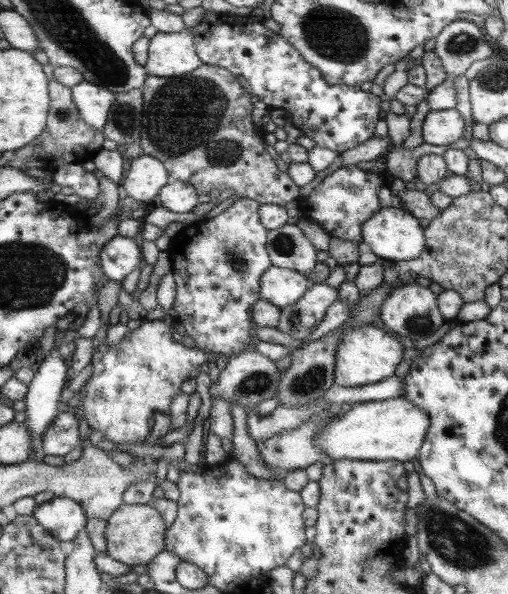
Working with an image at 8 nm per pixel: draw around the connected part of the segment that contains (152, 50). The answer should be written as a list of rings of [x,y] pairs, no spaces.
[[[192,19],[188,20],[189,27],[179,32],[156,32],[148,39],[146,63],[147,74],[163,78],[186,75],[194,71],[201,61],[195,56],[194,37],[190,33]]]

